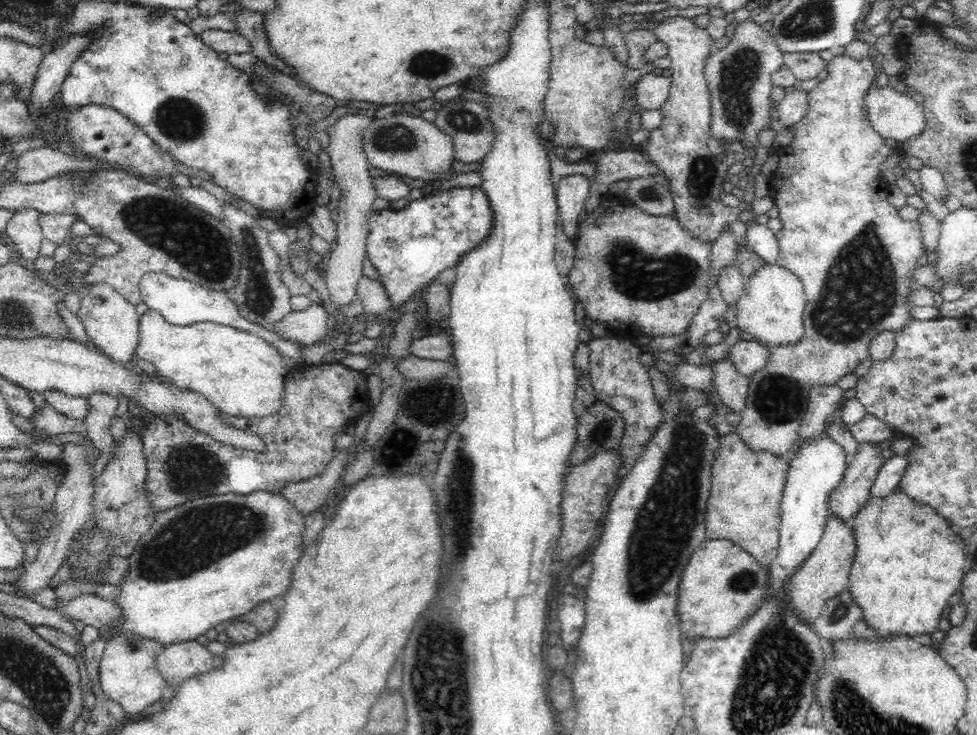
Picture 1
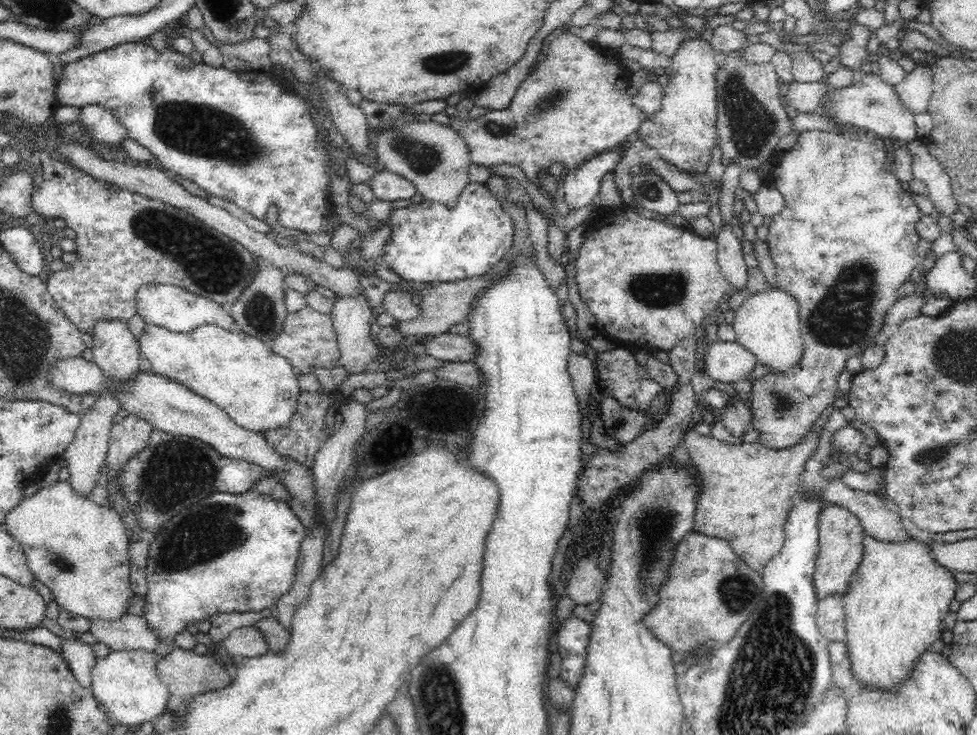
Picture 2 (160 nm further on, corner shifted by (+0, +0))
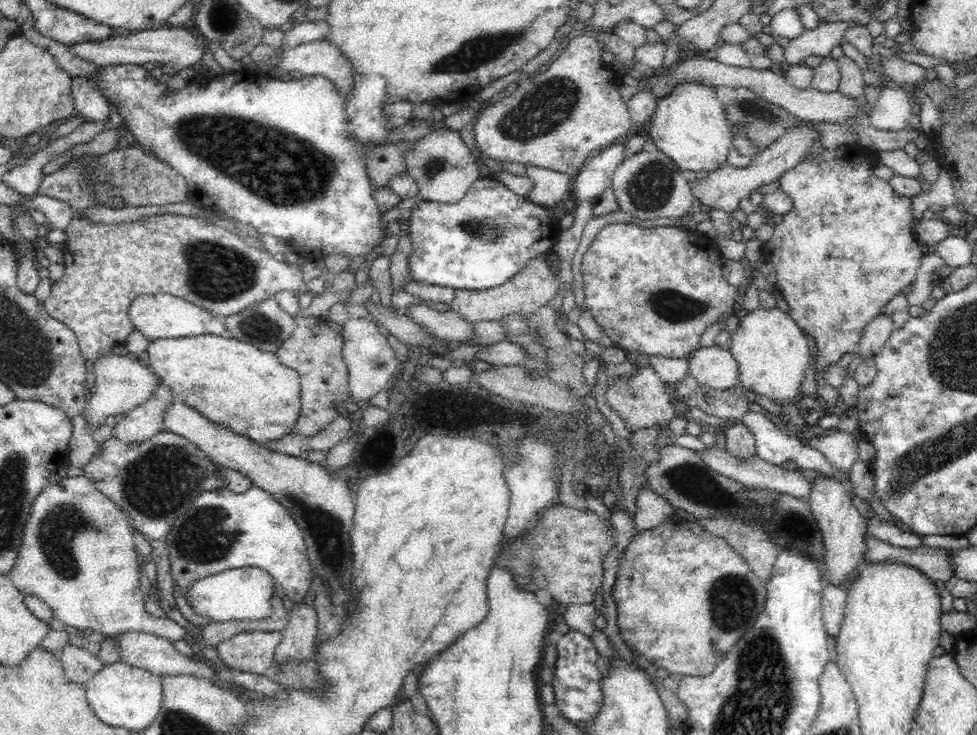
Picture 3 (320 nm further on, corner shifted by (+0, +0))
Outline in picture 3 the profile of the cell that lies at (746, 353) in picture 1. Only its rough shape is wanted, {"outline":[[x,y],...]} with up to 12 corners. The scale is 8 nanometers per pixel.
{"outline":[[720,344],[701,347],[686,375],[699,385],[736,385],[736,361]]}

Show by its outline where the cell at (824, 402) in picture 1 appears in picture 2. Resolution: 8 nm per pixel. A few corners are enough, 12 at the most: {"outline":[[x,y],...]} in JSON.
{"outline":[[688,428],[694,530],[760,576],[821,434],[781,452]]}

